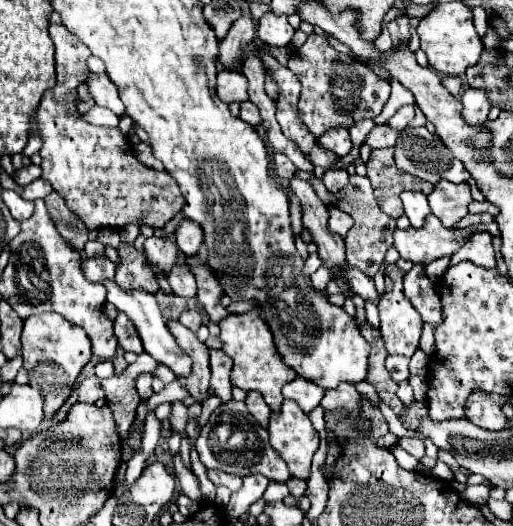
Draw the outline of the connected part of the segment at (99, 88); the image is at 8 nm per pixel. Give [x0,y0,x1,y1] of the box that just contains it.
[85,72,125,114]

